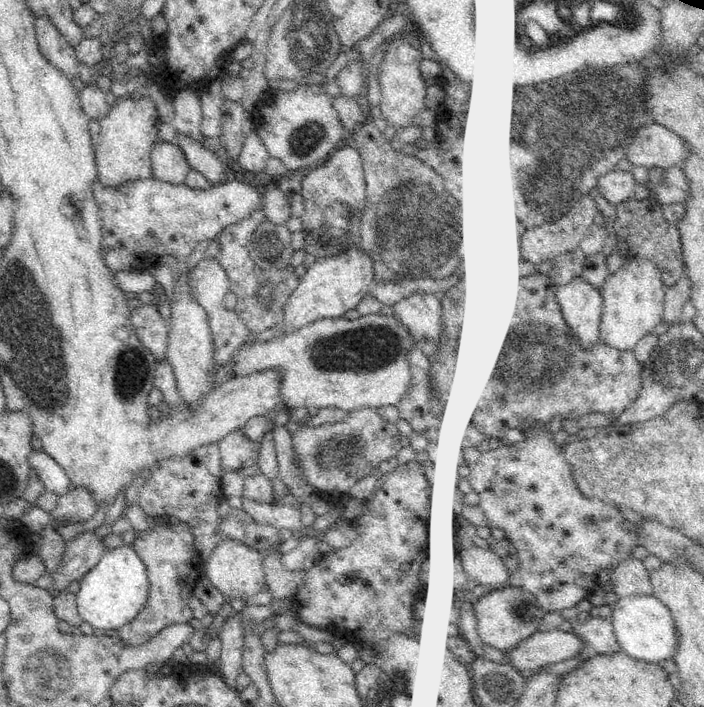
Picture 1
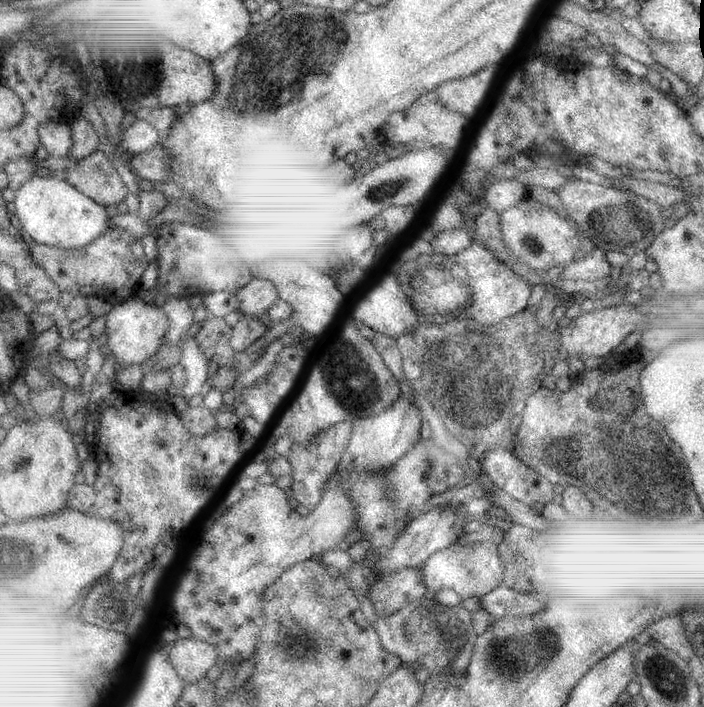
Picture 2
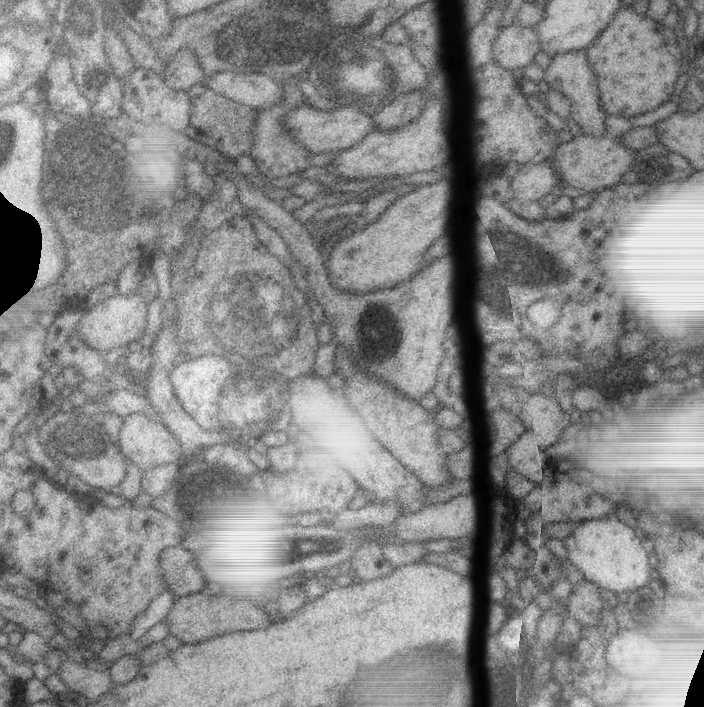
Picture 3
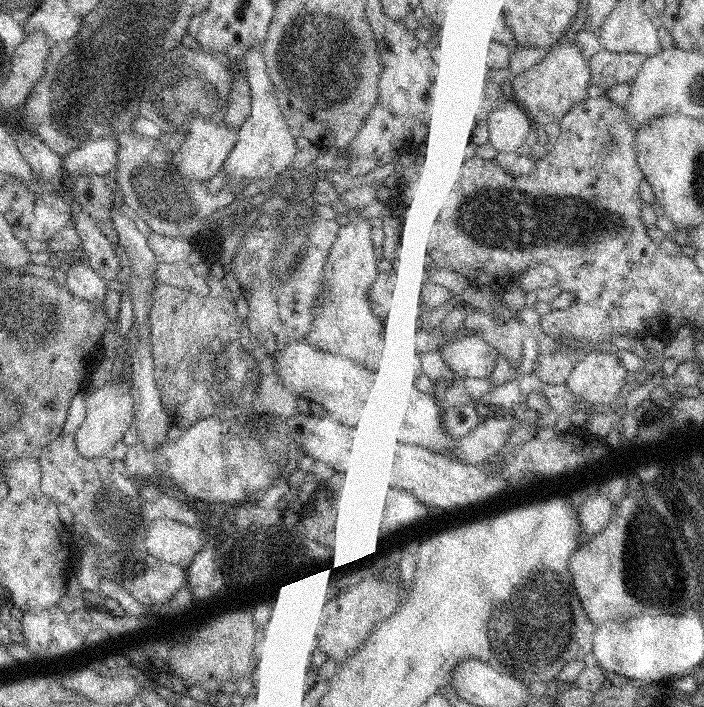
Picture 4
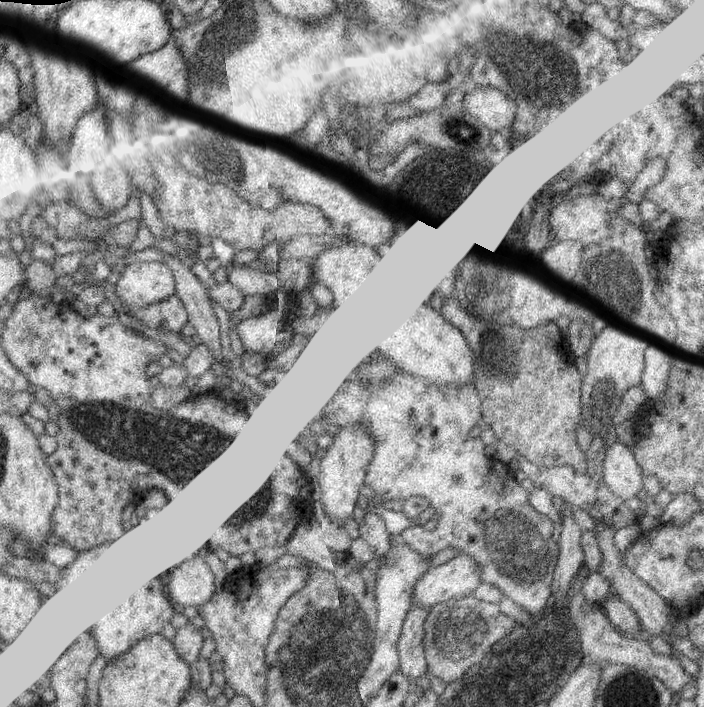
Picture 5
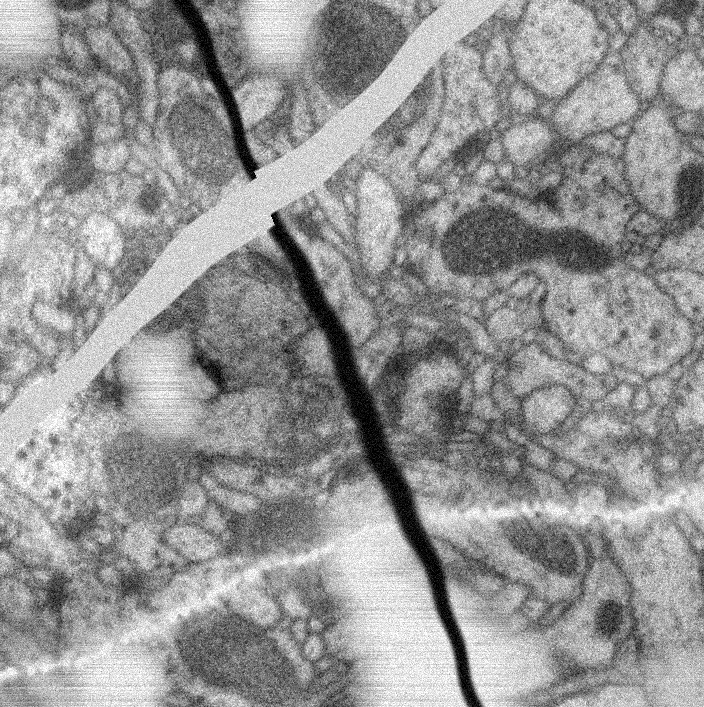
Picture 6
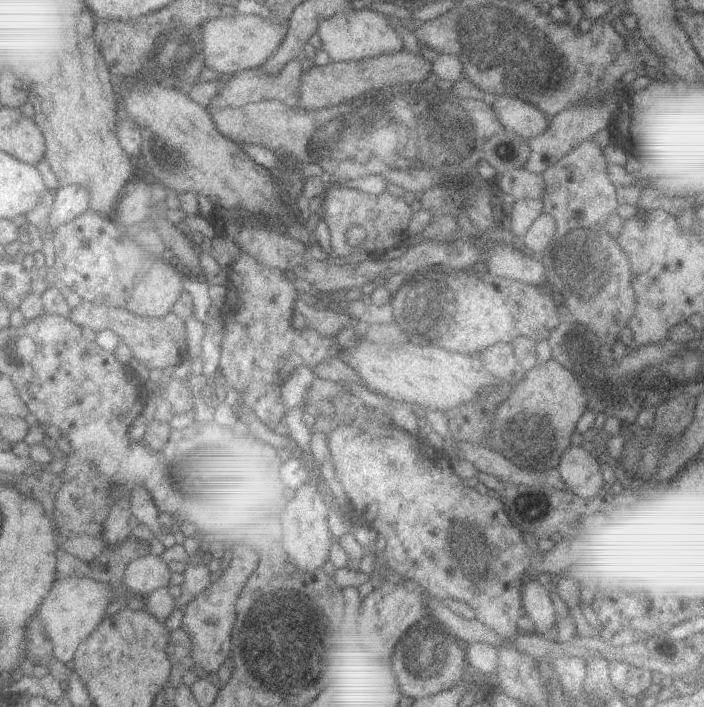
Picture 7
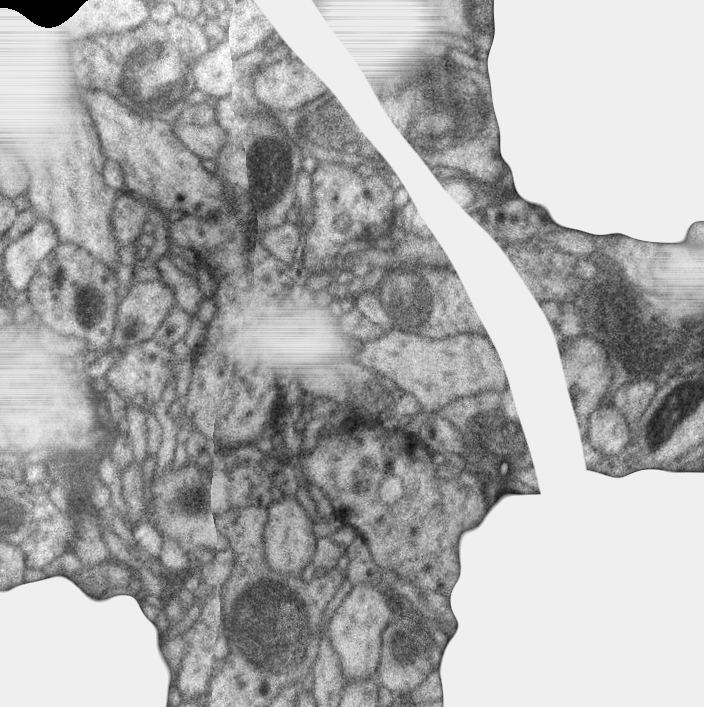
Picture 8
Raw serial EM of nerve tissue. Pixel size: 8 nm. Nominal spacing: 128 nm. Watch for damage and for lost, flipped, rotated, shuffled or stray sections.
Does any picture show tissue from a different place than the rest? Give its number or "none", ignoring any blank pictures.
none

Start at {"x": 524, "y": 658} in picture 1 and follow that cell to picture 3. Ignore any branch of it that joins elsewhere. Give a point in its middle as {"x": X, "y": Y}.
{"x": 569, "y": 73}

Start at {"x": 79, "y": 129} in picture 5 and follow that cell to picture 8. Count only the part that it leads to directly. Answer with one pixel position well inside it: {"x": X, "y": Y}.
{"x": 22, "y": 258}

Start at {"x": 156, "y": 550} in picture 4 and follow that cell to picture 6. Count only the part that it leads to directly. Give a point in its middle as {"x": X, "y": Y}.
{"x": 191, "y": 503}

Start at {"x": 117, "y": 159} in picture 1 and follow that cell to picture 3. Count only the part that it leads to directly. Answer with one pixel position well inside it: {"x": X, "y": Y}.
{"x": 195, "y": 617}

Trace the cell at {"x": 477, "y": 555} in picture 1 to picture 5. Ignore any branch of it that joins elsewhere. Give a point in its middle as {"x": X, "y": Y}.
{"x": 192, "y": 583}

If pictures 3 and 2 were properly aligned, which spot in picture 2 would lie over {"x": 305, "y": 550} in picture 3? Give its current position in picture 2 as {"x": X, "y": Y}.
{"x": 403, "y": 178}

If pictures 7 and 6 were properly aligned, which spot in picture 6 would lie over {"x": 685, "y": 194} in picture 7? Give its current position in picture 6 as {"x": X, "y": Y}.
{"x": 43, "y": 549}

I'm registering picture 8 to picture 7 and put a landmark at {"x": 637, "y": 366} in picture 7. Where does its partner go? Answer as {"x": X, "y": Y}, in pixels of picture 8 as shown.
{"x": 675, "y": 327}

